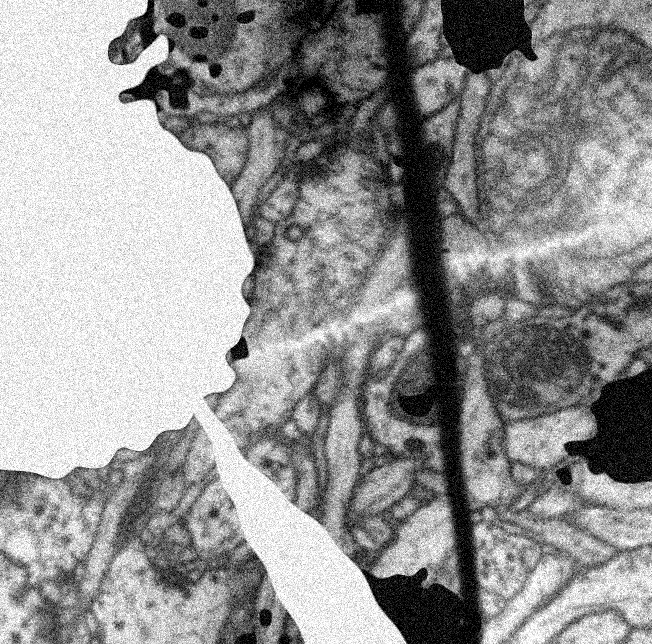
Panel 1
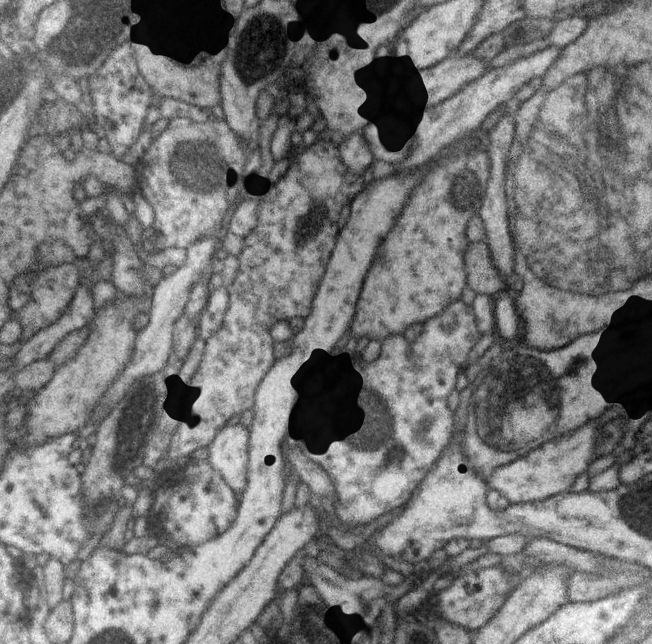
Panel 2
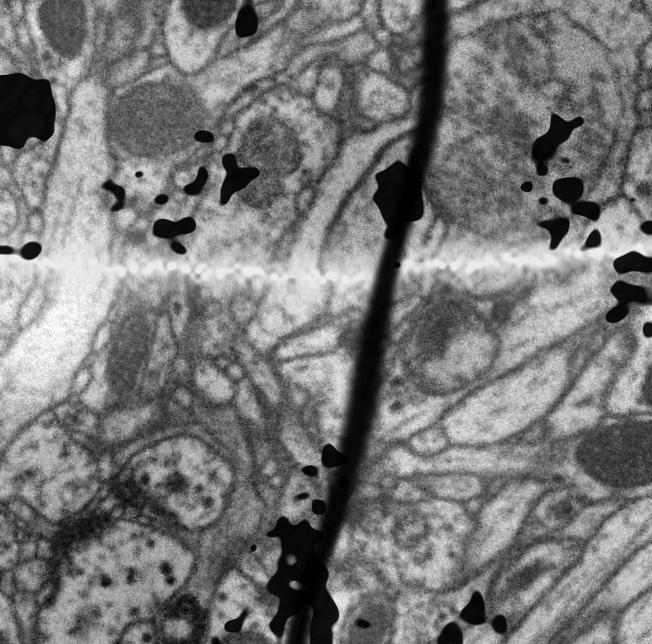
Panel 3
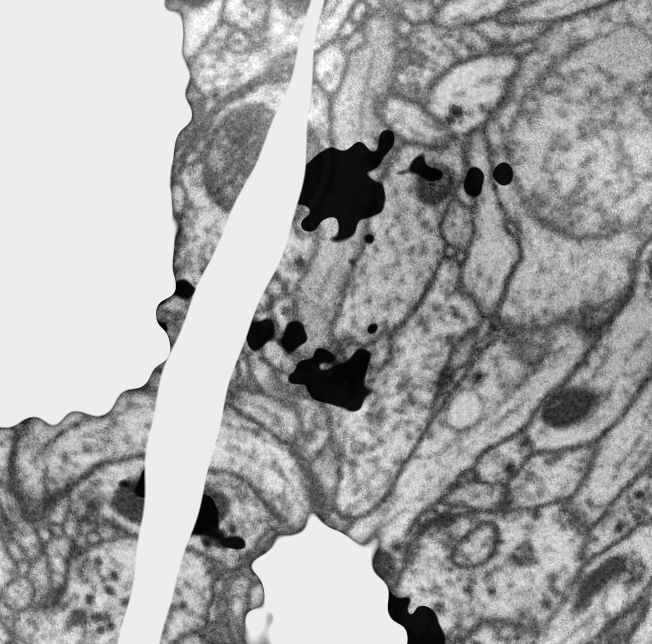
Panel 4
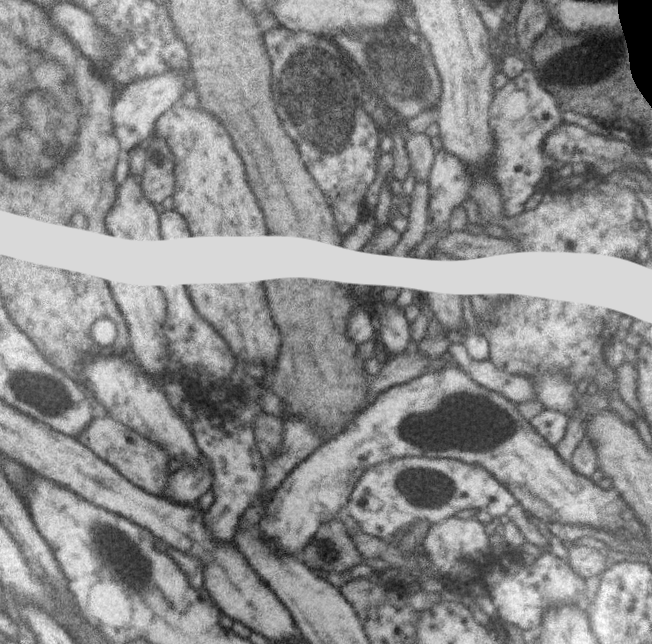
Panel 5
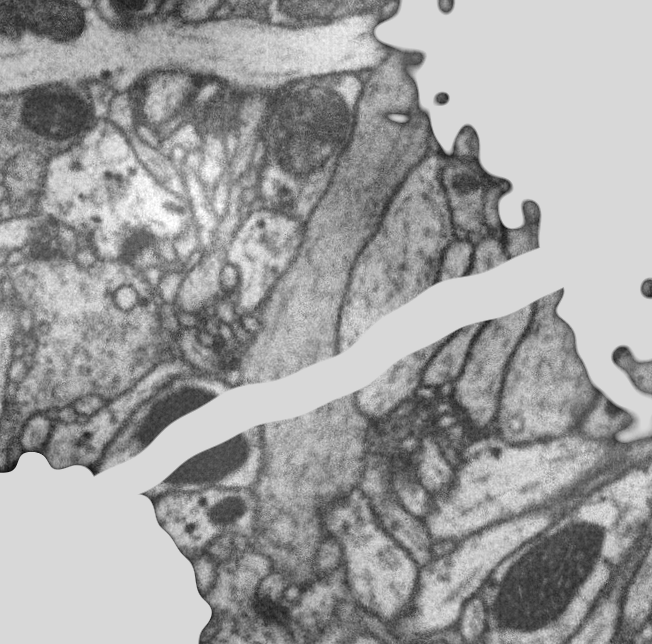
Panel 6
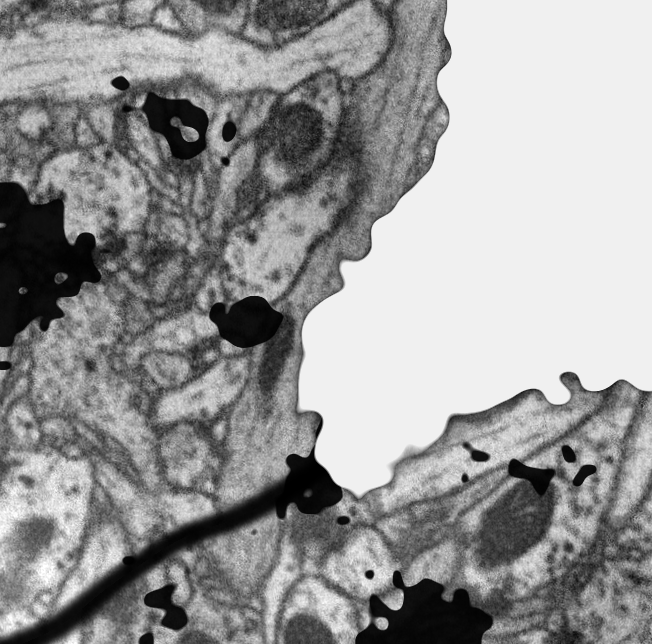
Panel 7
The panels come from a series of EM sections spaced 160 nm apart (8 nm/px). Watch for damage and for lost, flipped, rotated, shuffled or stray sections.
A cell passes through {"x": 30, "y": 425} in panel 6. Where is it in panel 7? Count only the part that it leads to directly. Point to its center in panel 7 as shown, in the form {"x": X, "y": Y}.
{"x": 22, "y": 422}

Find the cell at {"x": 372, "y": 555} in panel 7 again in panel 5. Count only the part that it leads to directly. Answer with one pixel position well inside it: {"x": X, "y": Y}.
{"x": 443, "y": 416}

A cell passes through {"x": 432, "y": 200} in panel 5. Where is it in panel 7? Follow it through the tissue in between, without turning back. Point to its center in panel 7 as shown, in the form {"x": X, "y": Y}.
{"x": 85, "y": 200}

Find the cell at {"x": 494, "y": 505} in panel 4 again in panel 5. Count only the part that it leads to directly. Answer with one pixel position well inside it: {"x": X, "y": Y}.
{"x": 188, "y": 483}

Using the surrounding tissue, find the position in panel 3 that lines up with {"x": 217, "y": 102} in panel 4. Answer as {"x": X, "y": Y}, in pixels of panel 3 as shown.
{"x": 237, "y": 93}

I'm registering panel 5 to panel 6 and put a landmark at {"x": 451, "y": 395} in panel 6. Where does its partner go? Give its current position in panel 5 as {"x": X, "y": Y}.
{"x": 189, "y": 376}

